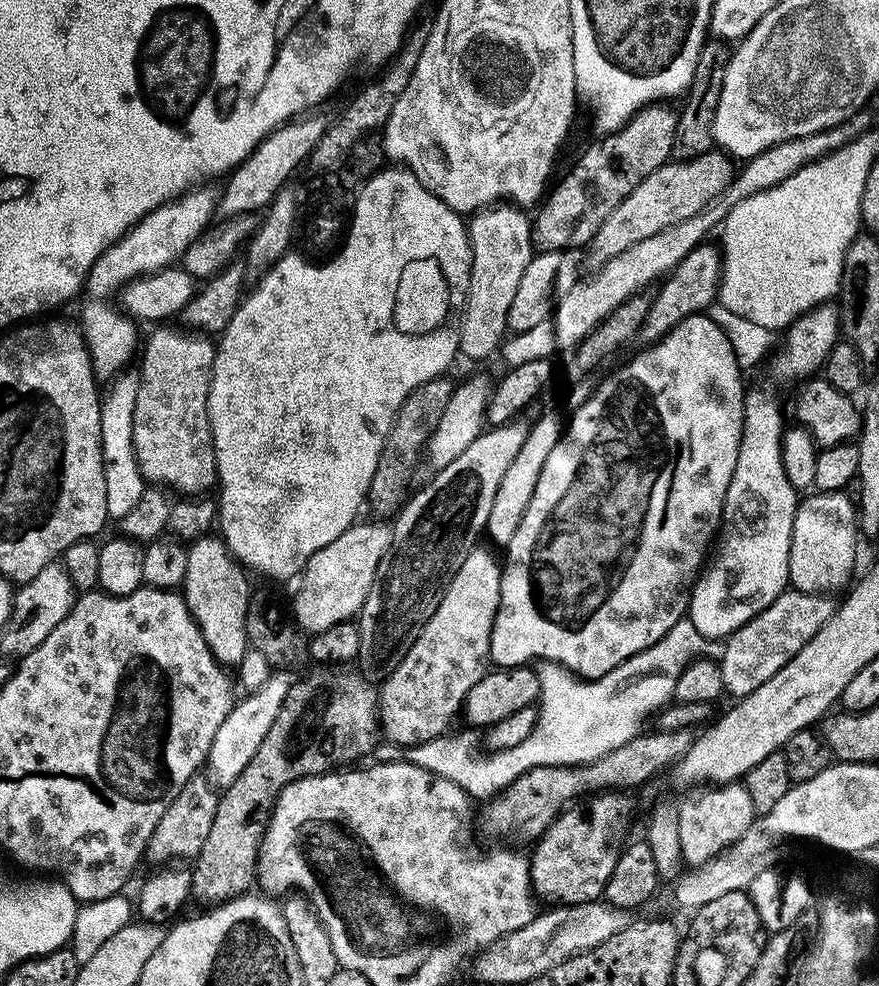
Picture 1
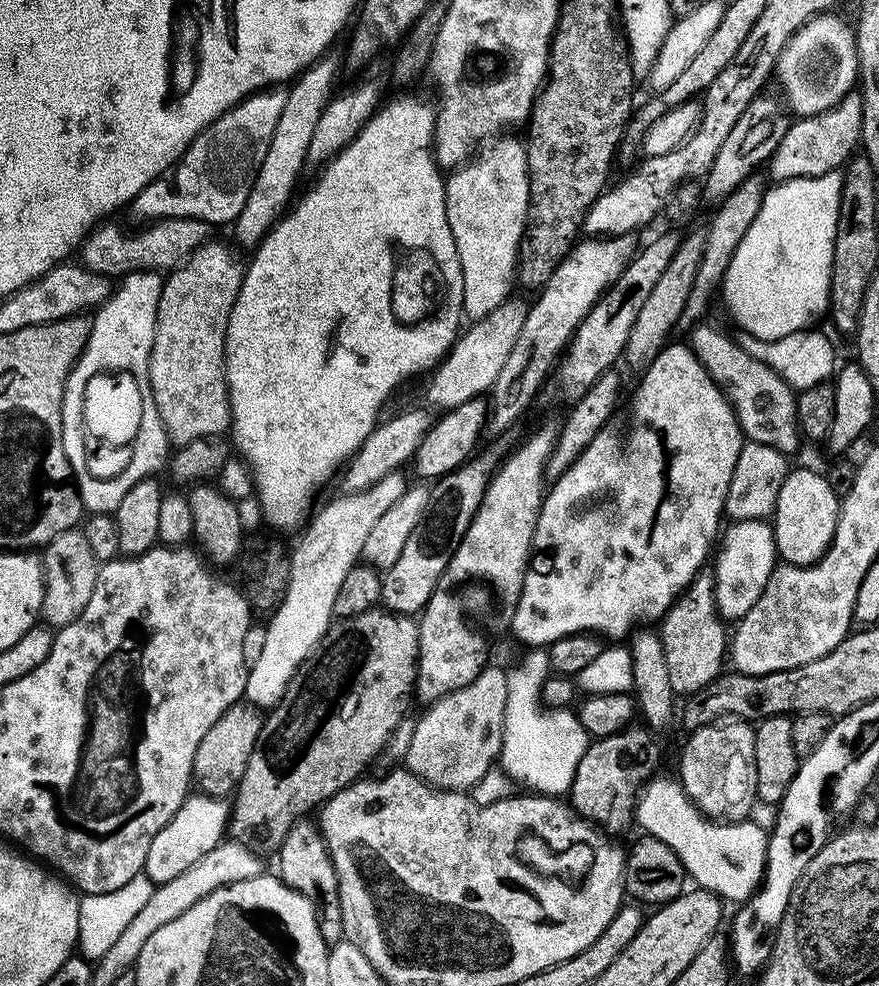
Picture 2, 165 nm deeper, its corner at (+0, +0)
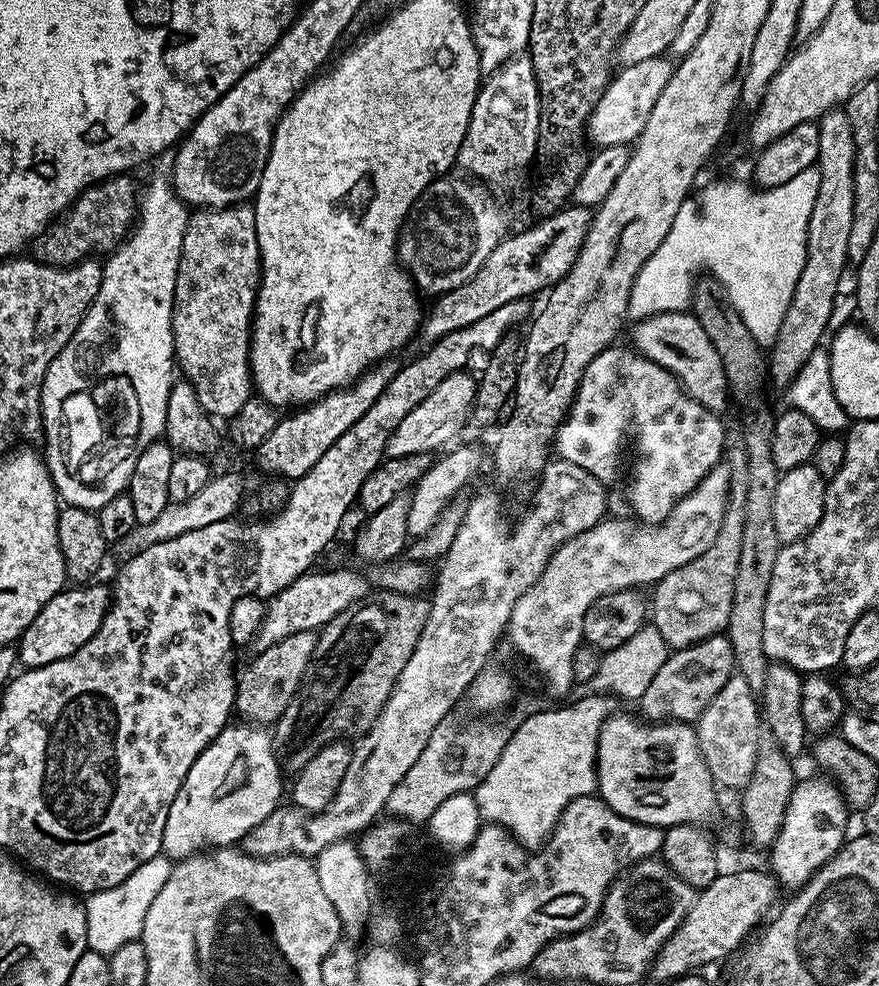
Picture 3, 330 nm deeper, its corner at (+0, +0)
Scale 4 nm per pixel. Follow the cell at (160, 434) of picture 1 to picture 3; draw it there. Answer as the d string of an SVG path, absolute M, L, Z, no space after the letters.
M251 203L232 204L228 208L202 208L193 211L188 218L186 234L182 238L182 254L178 266L178 278L174 286L174 310L172 311L172 333L174 334L174 350L176 363L183 379L194 386L194 394L198 394L198 402L213 418L227 418L238 414L242 406L248 404L248 399L254 395L252 382L252 367L248 361L248 351L252 345L252 313L256 311L256 292L260 288L260 251L258 250L258 234L256 233L256 210Z

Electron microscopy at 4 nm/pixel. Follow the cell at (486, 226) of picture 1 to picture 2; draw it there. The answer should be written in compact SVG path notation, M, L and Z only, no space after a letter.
M500 134L489 139L471 159L461 164L444 181L446 218L450 222L450 230L454 234L454 246L460 255L460 265L462 266L463 315L472 322L486 318L486 314L490 314L490 310L498 310L498 306L502 306L502 302L513 295L516 259L520 249L520 239L524 233L524 223L528 217L526 144L523 139L515 140L512 136L504 135L508 134Z

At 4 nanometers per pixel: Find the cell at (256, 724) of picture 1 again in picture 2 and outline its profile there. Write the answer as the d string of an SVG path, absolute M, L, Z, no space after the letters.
M400 470L391 472L386 474L386 478L379 480L373 488L367 488L365 492L341 495L342 498L334 501L333 504L326 505L320 513L317 511L307 521L303 529L304 537L297 542L296 549L293 547L290 552L292 569L285 597L282 598L275 612L271 613L269 620L272 621L267 621L266 642L262 645L262 654L258 662L254 662L248 670L248 681L244 687L247 703L254 704L261 710L275 708L284 697L284 691L288 689L296 669L310 655L316 643L324 639L334 620L332 615L334 597L342 587L346 574L350 574L350 570L363 557L366 537L370 534L371 528L378 523L378 518L382 518L382 514L386 514L386 510L390 510L390 506L394 506L394 502L398 502L398 498L402 498L402 494L406 491L403 474L404 472Z

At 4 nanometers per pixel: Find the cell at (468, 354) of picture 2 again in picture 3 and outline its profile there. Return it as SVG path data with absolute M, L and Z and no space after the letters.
M465 370L450 374L450 378L442 378L441 384L430 394L430 398L414 406L414 410L410 410L410 414L406 414L402 422L398 422L398 430L394 430L386 442L385 453L388 456L435 453L436 448L443 449L451 445L453 443L451 440L455 441L459 437L462 426L468 421L476 397L477 377L471 376L470 373L471 371Z

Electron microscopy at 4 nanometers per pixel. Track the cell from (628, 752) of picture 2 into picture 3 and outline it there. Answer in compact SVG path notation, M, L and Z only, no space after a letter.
M724 634L711 636L694 646L669 651L666 662L662 662L658 674L654 674L650 686L646 686L640 695L639 715L648 722L692 724L699 720L706 706L714 702L714 694L726 686L735 666L734 650L730 650L730 642Z

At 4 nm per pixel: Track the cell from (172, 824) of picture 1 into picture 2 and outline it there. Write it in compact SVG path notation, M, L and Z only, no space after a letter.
M237 702L230 705L226 710L226 714L222 714L222 718L218 718L218 722L214 722L214 726L210 726L210 731L202 737L202 742L198 742L198 754L194 754L194 766L192 767L193 781L197 785L200 783L204 787L201 789L207 795L228 798L235 793L242 774L246 774L246 762L250 762L250 754L254 754L254 746L260 741L260 731L264 722L265 717L262 715L261 709L257 708L256 705Z

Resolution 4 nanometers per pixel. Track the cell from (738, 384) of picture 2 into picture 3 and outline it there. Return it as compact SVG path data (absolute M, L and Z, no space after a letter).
M691 311L660 312L657 316L647 316L633 328L636 329L632 332L631 343L641 356L675 376L680 385L687 390L688 396L706 406L706 410L723 413L723 408L730 404L730 393L728 380L722 370L722 358L718 358L714 342L706 338L706 330L702 330L698 318L692 315Z

